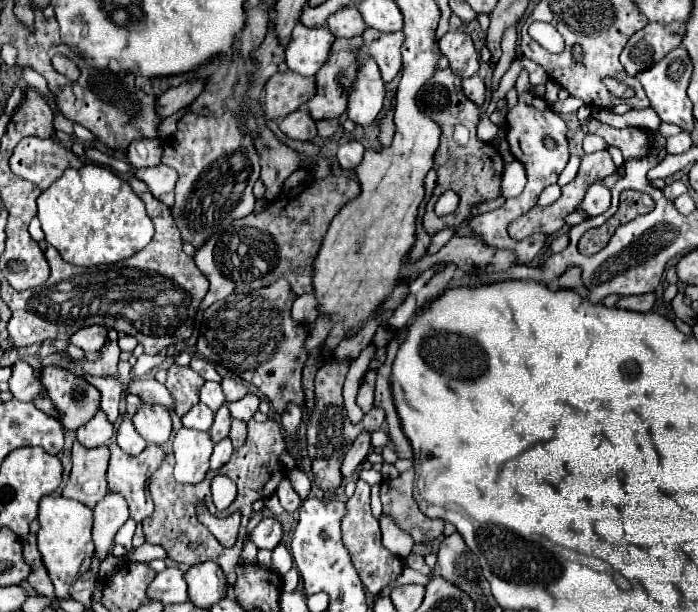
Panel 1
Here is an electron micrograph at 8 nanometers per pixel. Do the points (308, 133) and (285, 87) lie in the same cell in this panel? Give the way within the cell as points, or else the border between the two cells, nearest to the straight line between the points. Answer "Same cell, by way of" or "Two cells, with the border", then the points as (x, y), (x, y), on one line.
Two cells, with the border (279, 122), (287, 117), (287, 115), (293, 113), (293, 111), (306, 106)

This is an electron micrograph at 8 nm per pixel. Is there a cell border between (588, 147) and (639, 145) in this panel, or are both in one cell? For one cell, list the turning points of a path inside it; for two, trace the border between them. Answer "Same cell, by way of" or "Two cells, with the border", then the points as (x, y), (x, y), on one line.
Two cells, with the border (585, 132), (589, 132), (590, 134), (595, 134), (599, 137), (602, 137), (607, 142), (608, 146)

